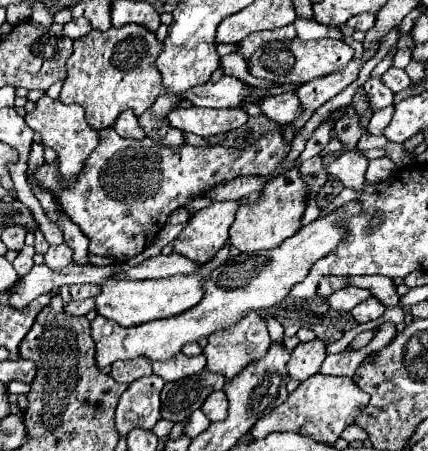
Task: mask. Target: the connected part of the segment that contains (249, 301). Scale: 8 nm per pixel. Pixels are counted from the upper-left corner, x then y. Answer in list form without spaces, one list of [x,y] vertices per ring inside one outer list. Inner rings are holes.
[[[349,202],[343,208],[331,212],[323,220],[315,220],[307,226],[303,226],[295,236],[287,238],[281,246],[257,254],[239,254],[239,258],[227,260],[223,266],[213,270],[211,278],[203,282],[205,298],[193,306],[191,310],[165,318],[165,320],[153,320],[145,322],[133,328],[121,328],[119,324],[97,316],[91,322],[91,338],[95,342],[95,360],[99,368],[111,366],[115,360],[133,360],[137,356],[145,356],[149,360],[169,360],[175,354],[181,352],[181,346],[187,342],[195,342],[201,336],[209,336],[215,330],[223,330],[231,324],[237,324],[237,320],[249,312],[249,310],[265,310],[275,304],[279,304],[293,284],[299,284],[307,274],[315,260],[323,258],[325,254],[333,252],[337,244],[343,238],[343,232],[339,228],[339,222],[351,214],[361,212],[361,204]]]

